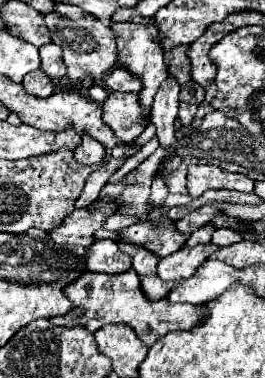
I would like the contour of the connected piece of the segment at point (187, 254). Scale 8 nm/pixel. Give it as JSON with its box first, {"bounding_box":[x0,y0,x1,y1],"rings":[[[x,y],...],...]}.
{"bounding_box":[157,244,217,280],"rings":[[[197,244],[195,248],[181,248],[173,256],[161,258],[157,264],[157,276],[161,280],[185,280],[195,274],[195,270],[217,250],[215,244]]]}

